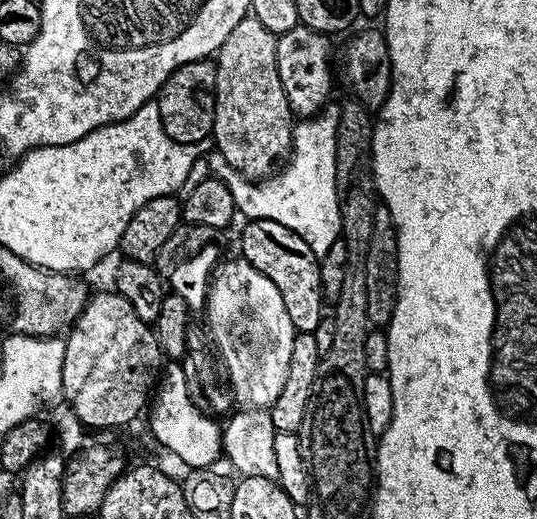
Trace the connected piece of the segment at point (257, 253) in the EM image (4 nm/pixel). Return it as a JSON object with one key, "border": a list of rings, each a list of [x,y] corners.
{"border":[[[248,220],[245,225],[244,233],[240,236],[243,259],[252,264],[254,270],[270,278],[274,286],[278,286],[278,294],[282,294],[282,302],[286,305],[286,314],[290,314],[290,322],[294,322],[297,332],[313,333],[326,312],[326,297],[320,290],[317,256],[310,246],[306,246],[303,238],[278,222]]]}

